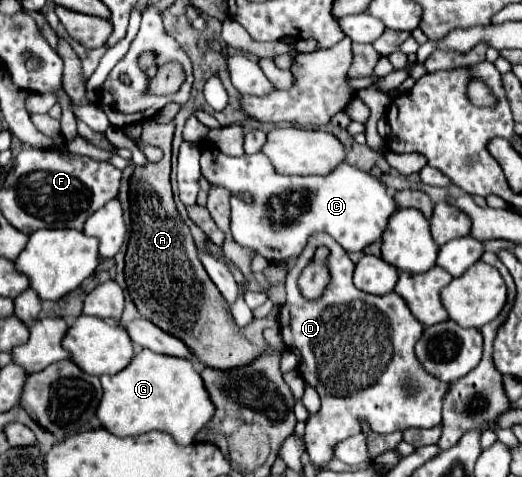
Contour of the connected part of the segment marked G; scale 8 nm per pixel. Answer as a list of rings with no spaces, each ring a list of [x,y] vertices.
[[[138,348],[126,370],[118,372],[116,376],[102,376],[100,382],[102,382],[104,396],[98,406],[96,416],[100,418],[102,426],[116,436],[138,436],[138,434],[144,434],[150,430],[160,430],[160,432],[172,434],[178,444],[186,446],[186,444],[194,442],[196,434],[214,416],[214,404],[210,402],[204,382],[202,382],[200,374],[194,370],[190,358],[164,356],[164,354],[156,354],[152,350],[146,350],[146,348]]]

